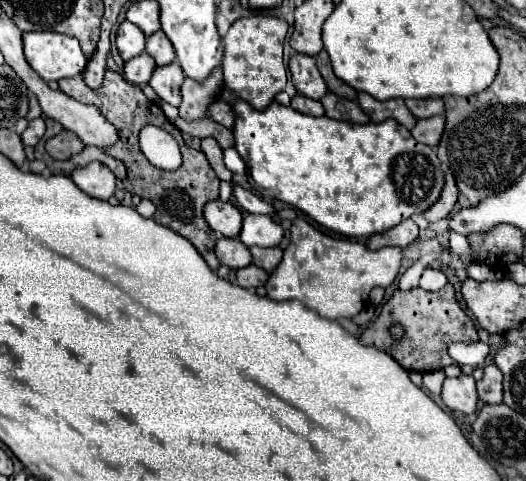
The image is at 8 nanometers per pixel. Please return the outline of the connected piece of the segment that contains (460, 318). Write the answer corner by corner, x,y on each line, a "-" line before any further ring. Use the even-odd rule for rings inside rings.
445,284
437,292
427,292
421,288
413,288
407,292
395,290
395,294
383,304
381,314
377,316
375,322
371,322
363,334
361,334
361,344
365,346
375,346
387,354
391,354
405,370
417,370
417,372
431,372
431,370
441,370
445,366
457,364
449,354
447,346
449,342
477,342
477,330
469,316
461,310
461,306
455,300
455,290
451,284
-
393,324
403,326
403,336
395,338
389,328

